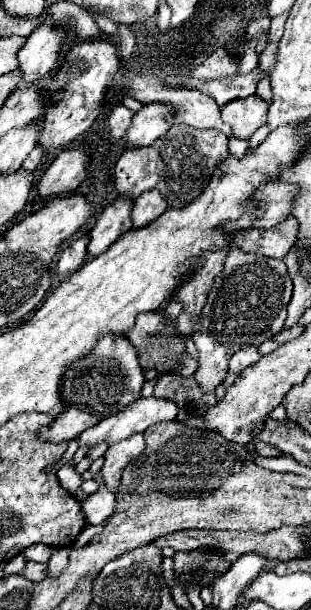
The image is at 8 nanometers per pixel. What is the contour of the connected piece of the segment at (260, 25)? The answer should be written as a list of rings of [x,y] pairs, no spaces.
[[[262,17],[251,21],[248,25],[246,39],[257,39],[257,53],[263,53],[263,49],[265,49],[265,45],[267,45],[270,20],[271,19],[269,17]]]

